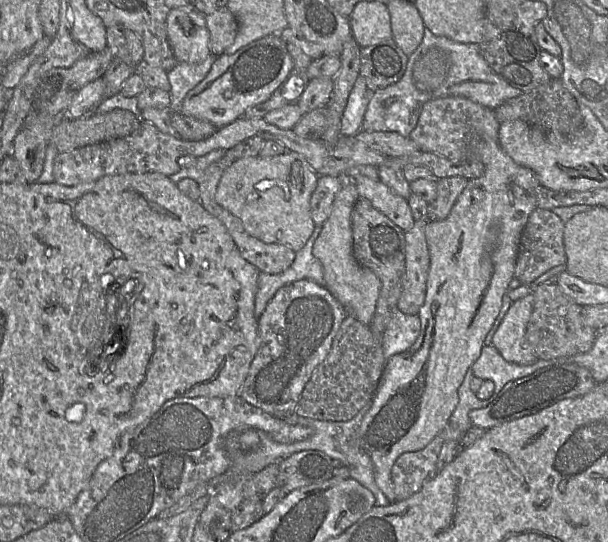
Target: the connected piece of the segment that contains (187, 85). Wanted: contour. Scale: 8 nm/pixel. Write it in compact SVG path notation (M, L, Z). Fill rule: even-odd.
M210 54L202 62L194 64L180 62L170 72L167 72L171 85L170 111L181 111L185 96L207 76L216 57Z

